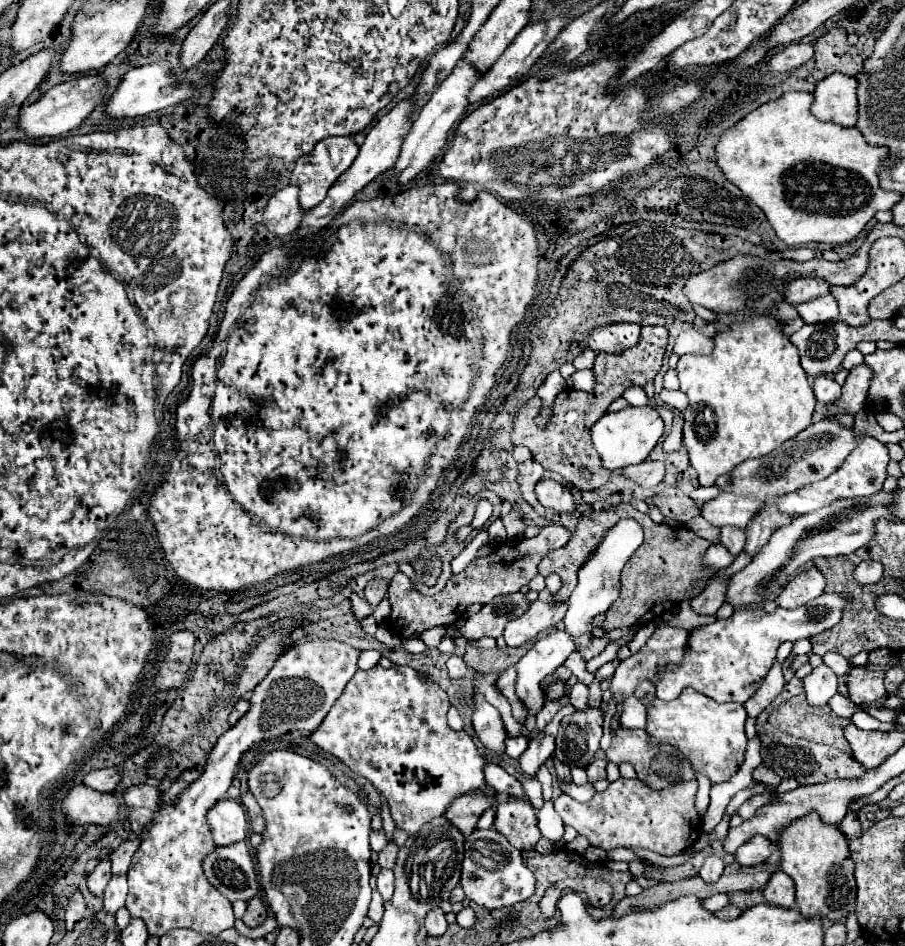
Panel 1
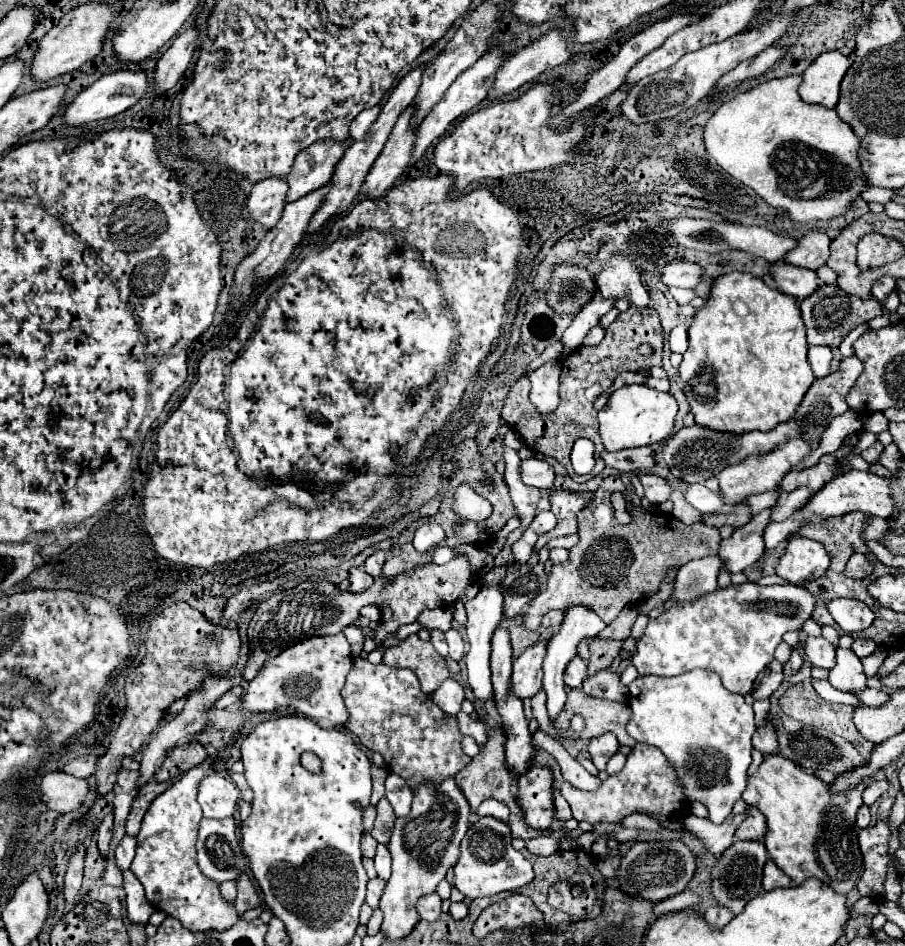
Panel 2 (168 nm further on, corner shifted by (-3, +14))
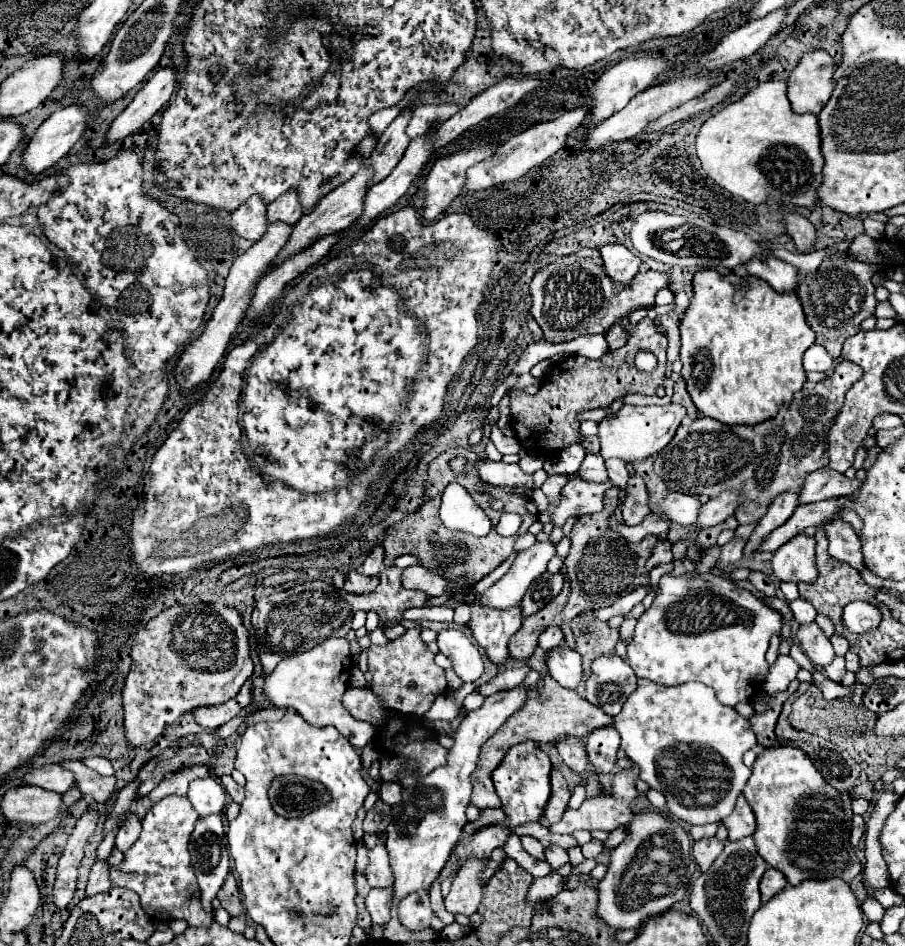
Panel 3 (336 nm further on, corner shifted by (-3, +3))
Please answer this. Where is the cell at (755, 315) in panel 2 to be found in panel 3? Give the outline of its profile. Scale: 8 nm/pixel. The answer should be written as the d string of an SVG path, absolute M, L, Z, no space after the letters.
M700 270L694 274L692 286L690 306L680 318L680 358L684 364L682 376L700 414L722 424L758 424L776 416L780 404L790 402L794 392L802 390L806 382L802 356L816 340L814 330L806 324L798 294L774 292L770 284L746 272L720 274L716 270Z

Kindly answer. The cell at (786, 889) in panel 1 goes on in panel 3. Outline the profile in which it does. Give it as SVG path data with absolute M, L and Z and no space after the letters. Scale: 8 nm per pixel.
M766 868L762 882L760 882L760 894L762 894L762 904L766 904L772 896L776 896L782 888L786 888L788 882L782 876L782 872L778 872L776 868Z

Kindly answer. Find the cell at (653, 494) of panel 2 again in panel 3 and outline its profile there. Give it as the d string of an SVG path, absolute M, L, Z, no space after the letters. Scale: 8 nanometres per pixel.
M630 474L630 480L626 484L626 500L622 506L622 516L626 524L640 524L644 516L650 514L648 510L648 492L642 476Z

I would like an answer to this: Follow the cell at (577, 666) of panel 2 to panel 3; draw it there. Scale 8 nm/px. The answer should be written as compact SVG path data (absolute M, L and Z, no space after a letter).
M566 644L548 652L548 670L550 676L564 688L576 688L582 678L582 658L576 650L568 648Z

